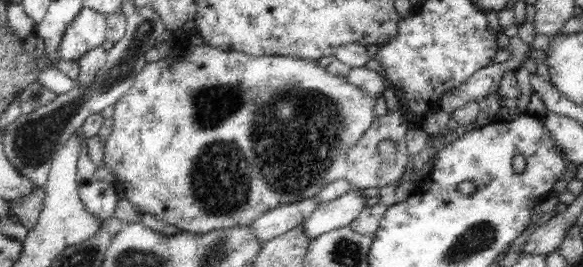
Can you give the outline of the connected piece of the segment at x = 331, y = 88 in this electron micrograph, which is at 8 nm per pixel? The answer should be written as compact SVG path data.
M181 43L165 59L147 62L136 75L131 89L114 105L114 126L107 135L104 147L104 165L115 179L121 199L136 205L140 215L150 214L176 226L182 232L205 234L206 232L248 226L270 209L282 204L296 203L316 196L326 185L347 177L347 153L350 147L364 135L375 121L376 97L361 91L347 77L337 77L320 67L317 61L262 55L253 57L240 51L222 50L210 45Z

